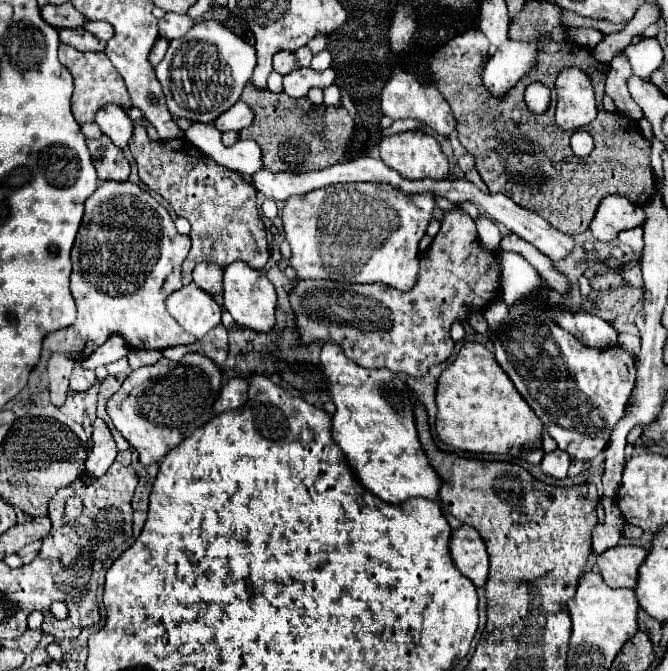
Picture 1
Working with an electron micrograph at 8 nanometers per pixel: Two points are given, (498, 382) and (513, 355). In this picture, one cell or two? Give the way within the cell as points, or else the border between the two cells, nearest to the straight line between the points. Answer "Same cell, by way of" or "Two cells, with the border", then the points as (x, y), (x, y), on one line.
Two cells, with the border (493, 350), (494, 359), (497, 359), (502, 371), (506, 372), (517, 392), (529, 404), (539, 419)

